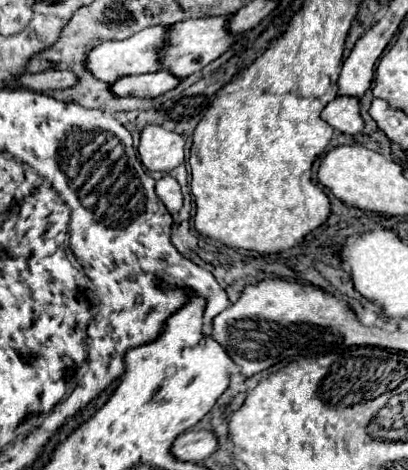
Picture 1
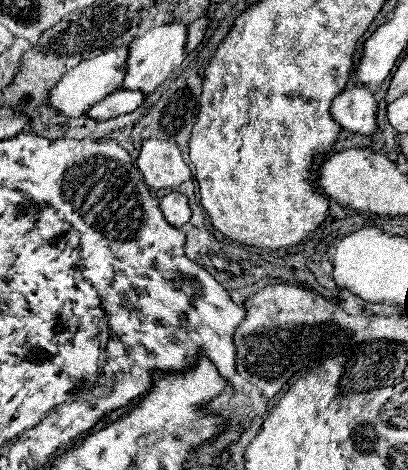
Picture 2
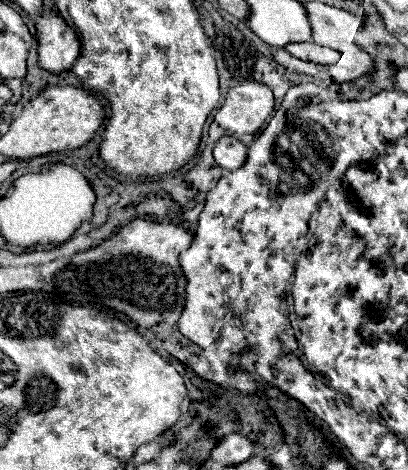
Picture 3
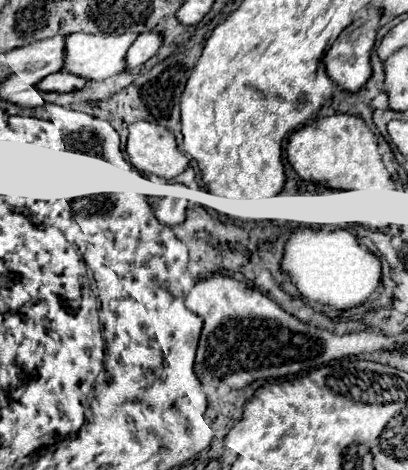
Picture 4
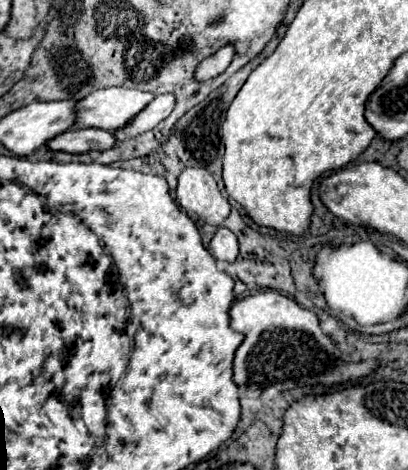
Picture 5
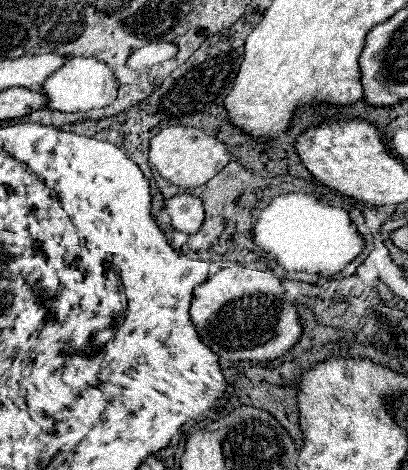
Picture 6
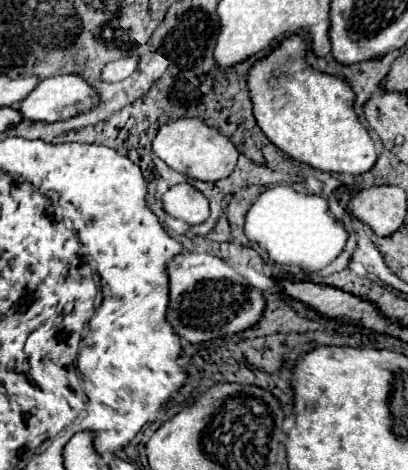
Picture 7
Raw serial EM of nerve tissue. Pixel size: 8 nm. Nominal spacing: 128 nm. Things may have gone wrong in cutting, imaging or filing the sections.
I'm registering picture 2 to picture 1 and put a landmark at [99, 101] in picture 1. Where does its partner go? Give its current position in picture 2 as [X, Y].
[97, 126]

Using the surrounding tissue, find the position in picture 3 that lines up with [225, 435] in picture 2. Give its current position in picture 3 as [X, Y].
[196, 396]

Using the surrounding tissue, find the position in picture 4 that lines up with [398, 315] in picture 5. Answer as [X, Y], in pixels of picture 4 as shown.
[353, 292]

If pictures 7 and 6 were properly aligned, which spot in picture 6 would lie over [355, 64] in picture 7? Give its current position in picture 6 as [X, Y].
[389, 96]

